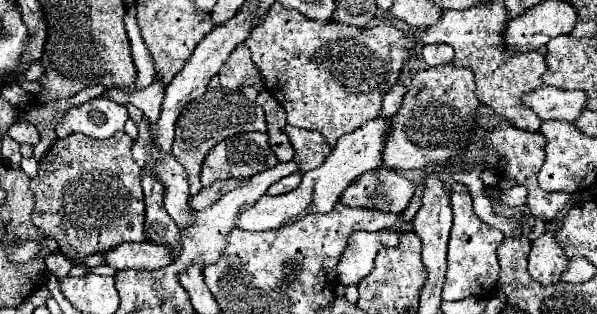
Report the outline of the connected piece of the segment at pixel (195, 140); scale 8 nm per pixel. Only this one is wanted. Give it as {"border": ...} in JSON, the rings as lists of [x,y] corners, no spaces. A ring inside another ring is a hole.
{"border":[[[208,89],[200,99],[192,101],[178,117],[176,121],[176,139],[172,145],[172,153],[176,161],[186,169],[188,173],[188,183],[190,183],[190,195],[200,193],[202,183],[200,183],[200,169],[202,169],[202,159],[210,151],[212,145],[220,143],[226,137],[232,137],[236,133],[244,131],[266,131],[266,121],[264,121],[264,111],[256,101],[244,99],[240,91],[222,91],[222,89]]]}

